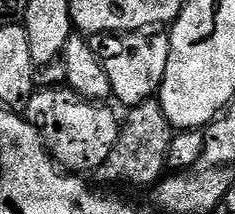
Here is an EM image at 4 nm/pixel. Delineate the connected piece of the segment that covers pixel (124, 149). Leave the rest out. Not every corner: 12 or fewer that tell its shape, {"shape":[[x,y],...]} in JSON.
{"shape":[[158,99],[130,109],[109,158],[107,184],[154,185],[173,135]]}

